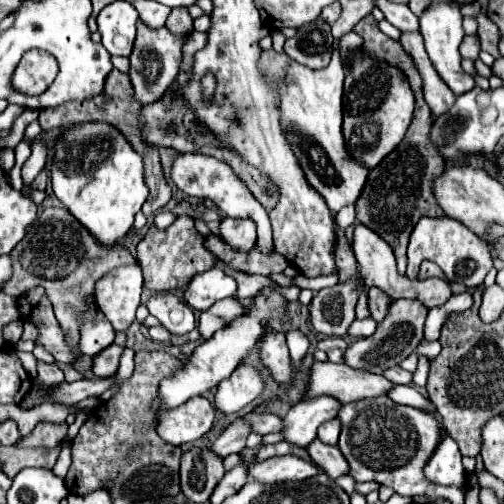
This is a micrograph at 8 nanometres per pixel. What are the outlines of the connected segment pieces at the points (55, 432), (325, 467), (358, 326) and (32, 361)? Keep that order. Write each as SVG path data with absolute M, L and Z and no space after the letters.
M41 422L35 426L35 430L21 438L17 442L19 448L55 448L61 444L61 440L65 440L67 436L67 424L63 426L55 426L55 424L47 424Z
M315 440L315 442L309 444L307 452L313 458L313 462L317 466L321 466L321 470L329 478L337 480L339 476L349 474L349 466L347 466L347 462L345 462L345 458L343 458L343 454L341 454L341 450L337 446L325 446L323 442Z
M369 316L369 318L363 318L363 320L355 320L349 328L349 334L357 336L357 338L365 338L365 336L371 336L375 328L377 328L377 322Z
M15 348L13 352L15 352L15 354L17 354L17 358L21 360L23 368L25 368L25 370L27 370L27 372L29 372L33 378L35 378L35 376L37 376L37 358L35 358L31 352L27 352L27 354L25 354L25 352L17 350L17 348Z

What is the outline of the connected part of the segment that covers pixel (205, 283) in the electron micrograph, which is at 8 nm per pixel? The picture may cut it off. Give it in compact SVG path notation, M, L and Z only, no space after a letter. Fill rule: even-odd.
M213 266L211 270L191 278L185 290L185 302L195 310L207 310L219 300L233 298L237 294L235 278L227 276L221 268Z

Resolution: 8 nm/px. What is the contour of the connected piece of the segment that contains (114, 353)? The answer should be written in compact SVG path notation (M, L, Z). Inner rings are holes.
M113 344L109 346L109 350L103 350L101 354L97 354L97 358L93 358L93 372L99 378L111 378L115 376L117 368L119 368L119 358L123 354L123 348Z

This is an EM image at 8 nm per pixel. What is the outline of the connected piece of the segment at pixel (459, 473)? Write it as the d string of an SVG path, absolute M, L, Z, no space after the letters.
M449 436L443 438L437 452L427 462L425 476L443 486L467 486L467 472L461 466L461 452Z

